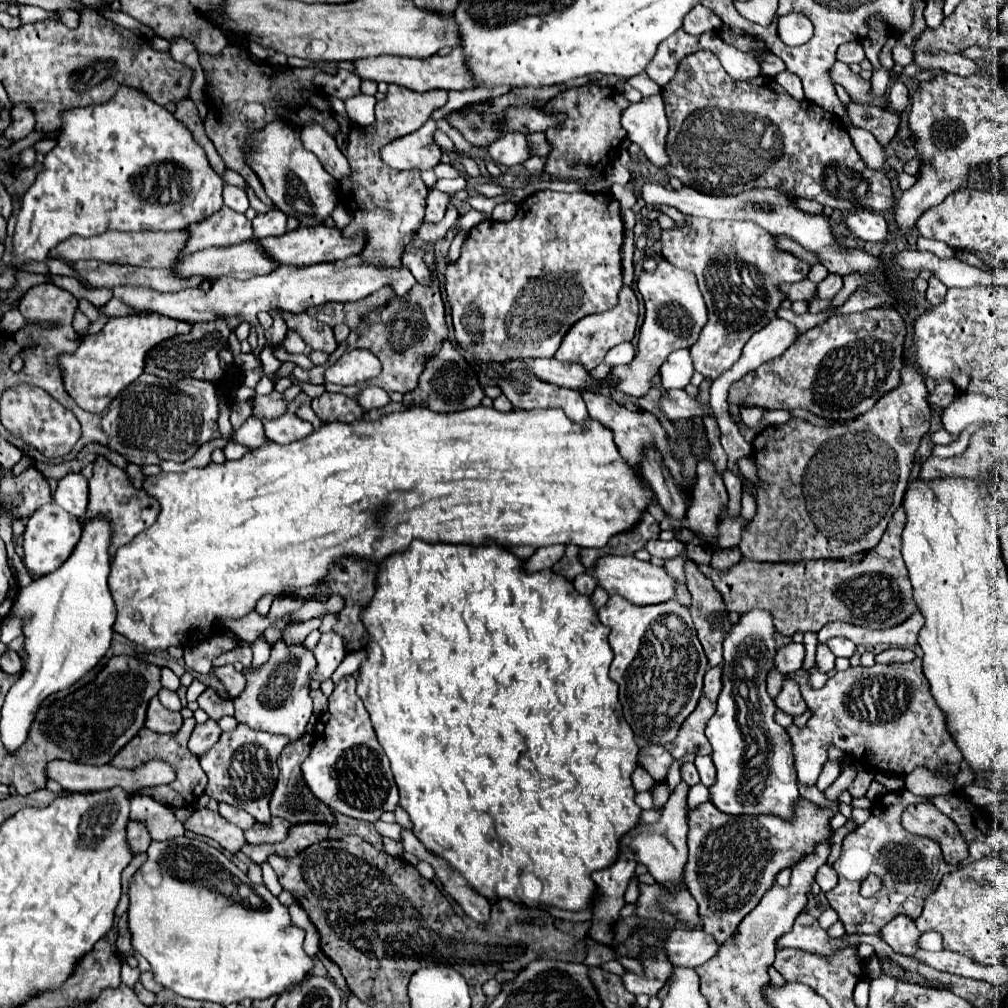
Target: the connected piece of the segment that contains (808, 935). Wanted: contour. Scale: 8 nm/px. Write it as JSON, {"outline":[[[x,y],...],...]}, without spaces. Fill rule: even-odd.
{"outline":[[[800,913],[794,921],[794,927],[792,931],[788,931],[786,935],[782,935],[776,943],[776,949],[782,949],[782,947],[796,947],[796,949],[806,949],[810,953],[816,953],[816,955],[824,955],[824,957],[830,957],[834,955],[836,951],[840,951],[842,947],[848,947],[852,945],[854,941],[844,935],[844,937],[830,937],[820,925],[818,925],[818,919],[808,915],[808,913]]]}

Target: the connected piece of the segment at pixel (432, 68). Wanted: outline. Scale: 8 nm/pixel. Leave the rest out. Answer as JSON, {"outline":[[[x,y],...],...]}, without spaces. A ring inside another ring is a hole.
{"outline":[[[458,47],[452,49],[450,55],[440,57],[440,55],[432,55],[426,59],[412,59],[412,57],[396,57],[396,55],[378,55],[378,57],[368,57],[368,59],[356,59],[352,61],[354,65],[354,73],[364,81],[386,81],[386,83],[396,83],[400,87],[408,87],[412,91],[430,91],[430,89],[472,89],[474,83],[464,67],[464,57],[462,51]]]}

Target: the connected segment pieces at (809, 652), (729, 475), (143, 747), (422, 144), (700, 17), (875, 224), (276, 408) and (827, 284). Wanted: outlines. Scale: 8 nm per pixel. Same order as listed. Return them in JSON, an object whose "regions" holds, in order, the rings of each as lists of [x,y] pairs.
{"regions":[[[[806,633],[804,635],[804,645],[806,645],[806,659],[804,659],[804,669],[810,669],[814,665],[816,657],[816,647],[818,647],[817,633]]],[[[730,469],[724,471],[724,483],[730,495],[730,513],[738,513],[740,511],[740,495],[742,495],[742,481],[738,479],[736,473],[732,473]]],[[[184,719],[180,731],[176,731],[174,735],[160,735],[160,733],[154,733],[154,731],[142,727],[142,731],[138,731],[138,735],[126,747],[122,747],[122,751],[118,751],[118,755],[110,761],[110,765],[118,767],[118,769],[136,769],[136,767],[146,765],[150,759],[162,759],[164,763],[170,763],[174,767],[174,773],[176,773],[174,783],[146,787],[146,789],[142,789],[140,795],[148,795],[148,797],[152,797],[158,803],[164,803],[168,807],[192,807],[194,801],[200,795],[204,795],[204,791],[206,791],[206,773],[202,771],[198,757],[194,757],[186,747],[194,725],[196,725],[194,719]]],[[[430,119],[418,131],[388,143],[382,149],[382,161],[394,169],[432,169],[444,155],[434,141],[436,131],[438,125],[434,119]]],[[[696,5],[692,11],[688,11],[688,15],[684,19],[684,29],[688,29],[690,35],[698,35],[698,33],[706,33],[706,31],[718,31],[720,27],[722,27],[720,17],[704,5]]],[[[858,209],[848,213],[846,225],[850,233],[864,241],[884,241],[888,235],[888,223],[880,213]]],[[[272,391],[268,395],[256,395],[252,399],[254,417],[258,417],[262,421],[278,419],[280,415],[286,413],[286,407],[288,407],[288,401],[286,401],[284,393],[278,393],[278,391]]],[[[835,274],[835,279],[824,279],[817,285],[816,295],[814,299],[832,299],[843,286],[843,278]]]]}

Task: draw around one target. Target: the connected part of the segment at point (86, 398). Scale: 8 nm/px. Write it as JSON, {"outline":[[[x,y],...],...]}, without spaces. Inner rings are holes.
{"outline":[[[124,315],[110,317],[106,325],[90,337],[84,337],[74,355],[62,355],[60,367],[66,379],[66,391],[74,401],[92,413],[102,413],[108,403],[146,369],[146,355],[158,343],[172,339],[174,335],[188,335],[190,323],[174,321],[162,315]]]}

